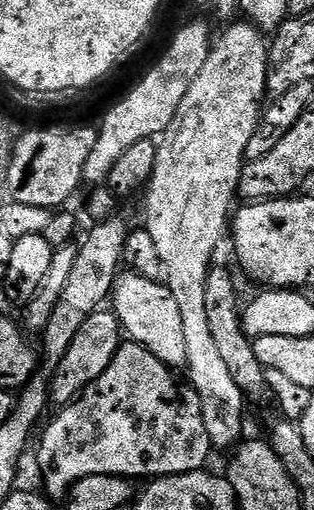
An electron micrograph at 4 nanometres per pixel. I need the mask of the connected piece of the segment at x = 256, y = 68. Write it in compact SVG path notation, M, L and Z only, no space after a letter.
M232 23L227 26L232 28L225 29L220 36L218 33L217 39L212 43L209 58L205 58L205 66L201 66L201 74L193 78L193 86L189 86L189 94L181 98L181 106L177 106L177 114L173 122L163 131L158 141L157 162L153 166L151 180L145 189L145 197L147 196L145 227L149 230L149 234L153 234L157 254L161 254L165 283L181 312L181 330L185 330L187 355L186 379L194 388L197 398L201 398L201 418L205 422L205 434L209 434L212 449L215 450L234 449L244 439L245 397L241 386L233 382L233 374L229 374L229 366L225 366L225 361L217 351L217 345L213 343L213 334L209 334L209 318L205 315L205 282L213 264L211 255L214 254L219 239L228 231L229 217L233 212L231 203L236 203L239 175L243 172L247 160L245 146L249 146L249 138L253 138L253 130L257 130L261 109L267 96L268 41L264 33L260 32L254 24L242 23Z

